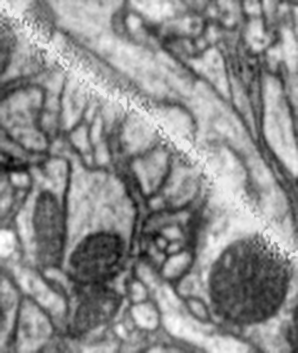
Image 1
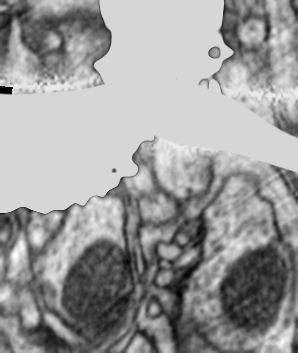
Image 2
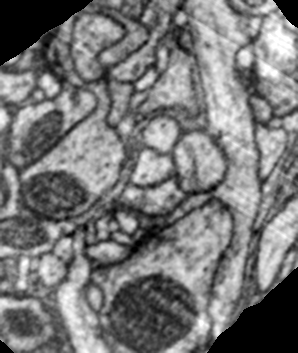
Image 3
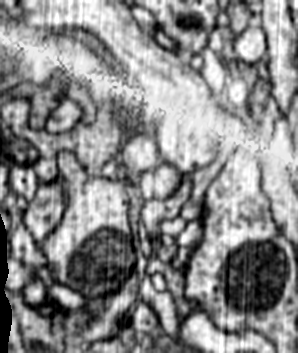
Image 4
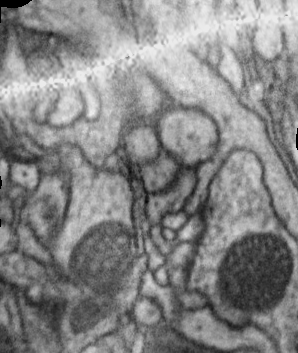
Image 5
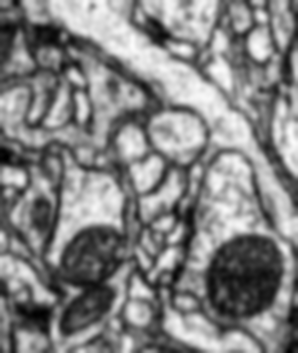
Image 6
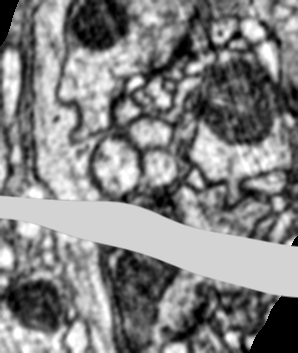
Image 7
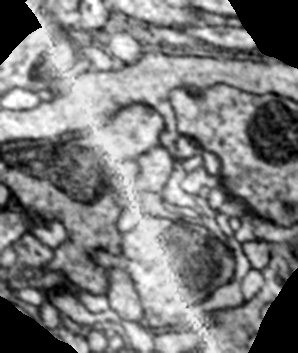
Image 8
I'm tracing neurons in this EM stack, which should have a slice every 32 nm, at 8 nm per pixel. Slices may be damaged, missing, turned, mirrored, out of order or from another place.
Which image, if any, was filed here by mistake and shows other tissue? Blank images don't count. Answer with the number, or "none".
none

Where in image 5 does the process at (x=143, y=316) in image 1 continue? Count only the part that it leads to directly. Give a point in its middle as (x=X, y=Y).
(x=147, y=311)

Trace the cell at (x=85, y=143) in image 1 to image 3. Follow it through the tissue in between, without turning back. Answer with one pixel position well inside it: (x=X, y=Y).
(x=120, y=93)

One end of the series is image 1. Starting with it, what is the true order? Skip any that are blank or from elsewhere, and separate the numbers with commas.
1, 3, 6, 5, 4, 2, 8, 7

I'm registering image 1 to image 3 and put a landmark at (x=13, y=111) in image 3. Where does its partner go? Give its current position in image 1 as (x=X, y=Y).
(x=10, y=224)

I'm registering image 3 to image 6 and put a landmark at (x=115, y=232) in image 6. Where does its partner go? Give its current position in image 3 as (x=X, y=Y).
(x=87, y=195)

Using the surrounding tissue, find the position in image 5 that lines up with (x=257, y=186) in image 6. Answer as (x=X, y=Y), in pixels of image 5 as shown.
(x=267, y=183)

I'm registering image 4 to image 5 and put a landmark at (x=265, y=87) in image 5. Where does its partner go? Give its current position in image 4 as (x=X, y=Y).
(x=247, y=88)

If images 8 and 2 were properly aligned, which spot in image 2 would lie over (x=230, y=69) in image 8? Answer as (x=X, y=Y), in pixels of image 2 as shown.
(x=288, y=204)

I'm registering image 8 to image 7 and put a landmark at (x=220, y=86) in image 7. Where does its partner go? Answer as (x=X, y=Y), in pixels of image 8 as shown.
(x=206, y=245)

